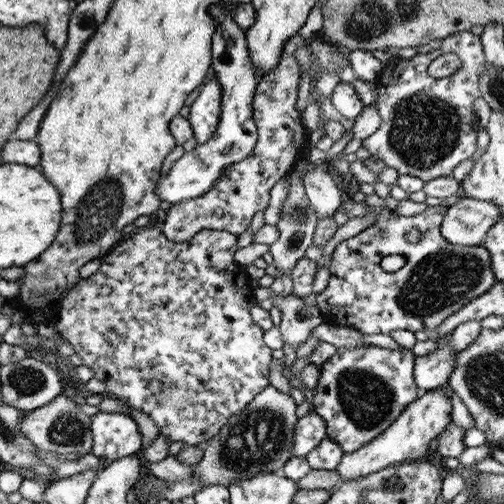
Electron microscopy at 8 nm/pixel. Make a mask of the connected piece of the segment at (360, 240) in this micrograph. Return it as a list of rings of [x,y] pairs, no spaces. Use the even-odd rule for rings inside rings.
[[[439,205],[431,206],[427,208],[427,210],[423,210],[421,214],[417,214],[417,216],[397,216],[395,212],[391,212],[387,208],[377,208],[376,222],[373,222],[371,226],[367,226],[363,232],[360,232],[353,237],[339,242],[334,248],[329,260],[329,280],[327,282],[327,286],[325,286],[325,290],[323,290],[323,292],[319,292],[315,298],[315,306],[319,309],[320,315],[323,318],[323,322],[332,325],[337,324],[337,326],[351,326],[351,328],[356,329],[363,334],[387,335],[388,332],[391,332],[391,330],[408,330],[409,332],[417,332],[417,330],[422,330],[429,332],[436,326],[439,326],[441,322],[447,318],[447,316],[457,312],[469,301],[472,301],[473,299],[477,298],[477,296],[483,295],[485,292],[487,292],[487,290],[489,290],[489,288],[491,288],[491,286],[493,286],[494,282],[496,281],[495,277],[493,277],[490,267],[489,253],[480,245],[457,246],[456,244],[449,244],[446,240],[443,240],[443,237],[439,232],[439,226],[447,210],[447,207]],[[411,228],[417,229],[420,234],[420,238],[415,243],[409,243],[405,237],[407,231],[409,231]],[[389,254],[397,254],[397,256],[402,256],[405,260],[403,266],[392,273],[383,272],[381,267],[379,267],[381,258],[383,258],[383,256],[389,256]]]

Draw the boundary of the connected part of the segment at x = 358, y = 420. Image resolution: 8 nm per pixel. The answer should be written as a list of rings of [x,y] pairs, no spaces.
[[[369,345],[336,348],[336,352],[320,365],[312,407],[327,427],[326,437],[338,444],[344,454],[361,448],[384,432],[401,411],[419,397],[412,375],[414,359],[405,349]]]

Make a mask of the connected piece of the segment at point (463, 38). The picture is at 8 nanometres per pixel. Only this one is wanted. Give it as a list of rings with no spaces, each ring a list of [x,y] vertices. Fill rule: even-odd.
[[[471,31],[453,33],[441,41],[437,49],[428,53],[417,53],[408,59],[394,57],[378,74],[373,102],[380,116],[377,130],[362,141],[362,146],[373,158],[379,158],[384,167],[395,169],[397,175],[405,174],[419,178],[423,183],[429,180],[451,176],[464,161],[469,161],[477,150],[475,116],[472,104],[480,96],[478,74],[484,69],[484,54],[479,37]],[[441,53],[455,53],[463,67],[447,78],[433,78],[428,72],[428,64]]]

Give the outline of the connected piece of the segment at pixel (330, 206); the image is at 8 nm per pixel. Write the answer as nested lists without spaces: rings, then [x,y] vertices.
[[[311,165],[304,175],[304,194],[318,218],[333,218],[346,198],[343,191],[331,182],[328,166]]]

